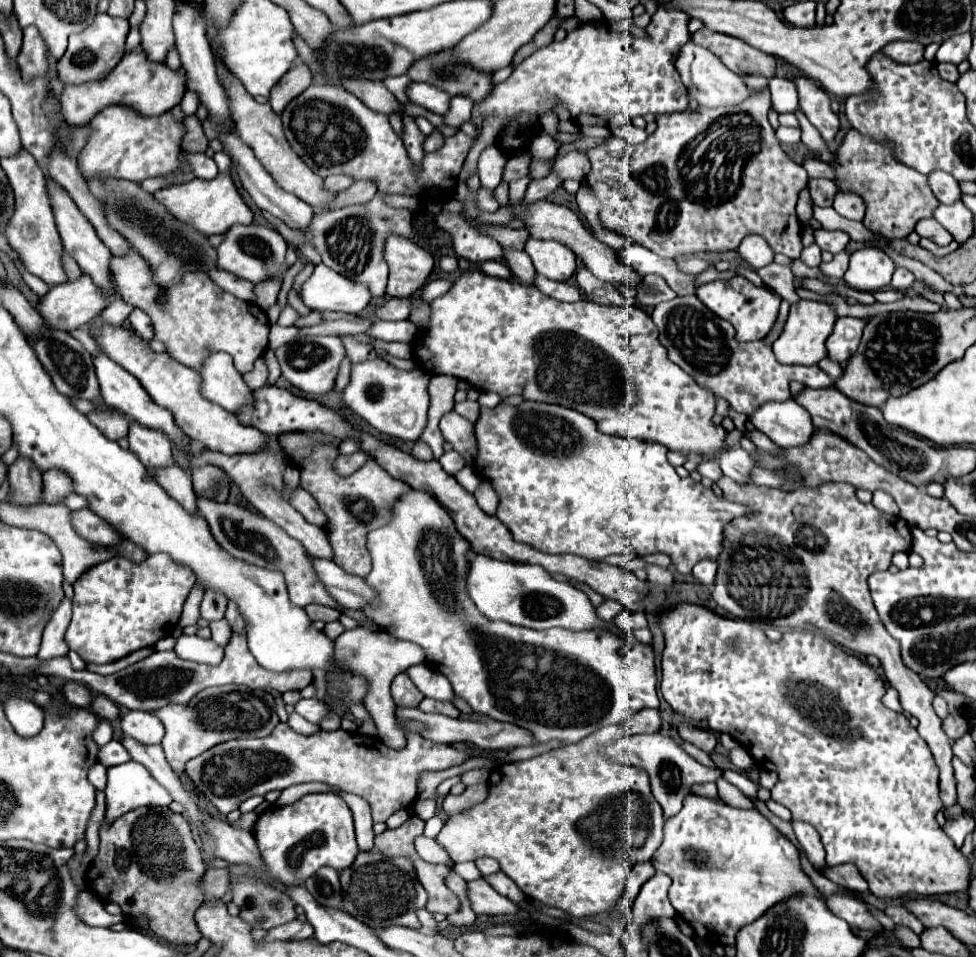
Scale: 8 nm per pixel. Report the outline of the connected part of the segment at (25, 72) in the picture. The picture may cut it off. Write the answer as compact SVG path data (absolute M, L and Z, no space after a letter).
M36 27L24 29L24 43L22 43L22 49L16 57L16 63L22 69L22 77L26 81L46 75L46 71L48 71L48 51L46 51L46 43L40 37Z

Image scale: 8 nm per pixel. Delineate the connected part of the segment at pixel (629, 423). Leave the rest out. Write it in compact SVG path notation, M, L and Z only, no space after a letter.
M464 271L448 289L448 293L444 293L442 297L434 299L430 303L430 325L426 329L424 335L420 335L420 339L414 343L414 355L412 361L418 369L426 371L426 373L436 373L436 375L448 375L454 379L464 379L470 385L474 385L478 391L496 391L500 397L510 397L510 395L522 395L528 401L540 401L540 403L556 403L562 407L570 407L578 413L588 415L590 419L594 419L598 423L598 429L602 433L608 435L620 435L620 437L634 437L634 439L642 439L642 441L656 441L666 445L672 451L680 451L686 457L688 455L704 455L704 453L712 453L718 451L724 443L724 437L728 435L722 427L714 427L712 425L712 415L714 415L714 395L702 387L698 387L694 383L694 379L686 377L686 373L674 365L668 355L666 349L660 345L658 341L658 329L654 325L654 321L650 321L650 315L640 309L640 307L610 307L610 305L598 305L592 303L588 299L582 299L578 303L562 303L556 301L544 293L540 293L536 287L530 285L522 285L518 281L508 281L508 279L498 279L498 277L490 277L482 271Z

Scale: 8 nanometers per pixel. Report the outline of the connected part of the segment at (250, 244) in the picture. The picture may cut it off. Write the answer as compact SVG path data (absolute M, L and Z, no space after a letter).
M234 225L228 233L224 243L218 247L218 267L224 271L230 271L242 279L248 279L252 283L264 283L272 277L282 275L286 265L286 241L284 237L270 227L264 225Z

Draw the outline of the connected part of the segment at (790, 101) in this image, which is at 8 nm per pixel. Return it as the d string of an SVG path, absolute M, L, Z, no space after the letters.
M772 77L770 93L772 93L772 109L776 113L794 113L798 109L798 91L794 81Z

